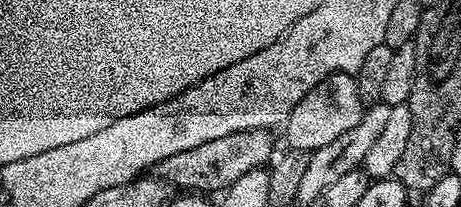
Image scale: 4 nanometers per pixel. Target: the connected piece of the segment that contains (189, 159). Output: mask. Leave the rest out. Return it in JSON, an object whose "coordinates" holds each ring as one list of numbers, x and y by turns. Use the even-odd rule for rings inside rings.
{"coordinates":[[267,128,234,131,230,135,222,135,222,139,210,139,210,143,202,143,198,147,190,147,190,151,178,151,178,155,170,155,154,166,155,176,163,181,171,181,173,186,183,190,223,191,234,179,246,175,246,171,259,169,271,162,272,137],[182,185,182,186,180,186]]}

